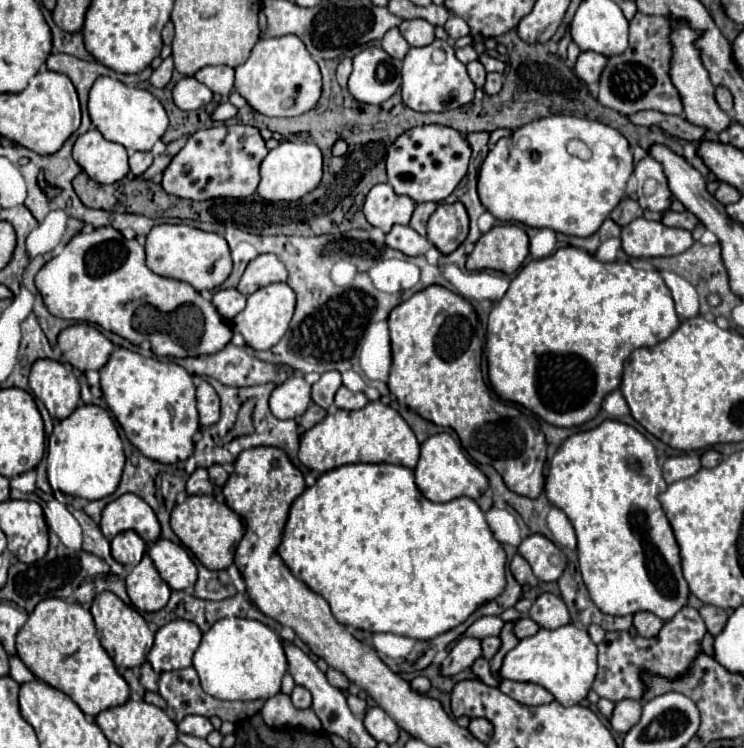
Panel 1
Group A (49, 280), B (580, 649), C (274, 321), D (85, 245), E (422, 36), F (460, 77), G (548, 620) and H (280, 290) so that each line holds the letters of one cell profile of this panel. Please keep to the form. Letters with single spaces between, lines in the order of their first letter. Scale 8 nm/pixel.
A D
B
C H
E
F
G

